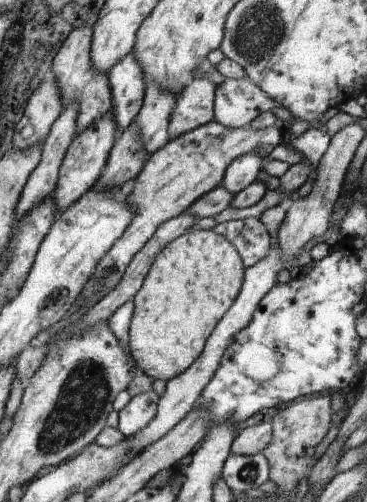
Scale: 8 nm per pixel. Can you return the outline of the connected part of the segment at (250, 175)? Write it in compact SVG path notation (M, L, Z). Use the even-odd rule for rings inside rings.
M251 152L235 159L225 173L221 186L227 187L234 195L251 186L257 181L257 176L263 169L263 157L261 153Z

